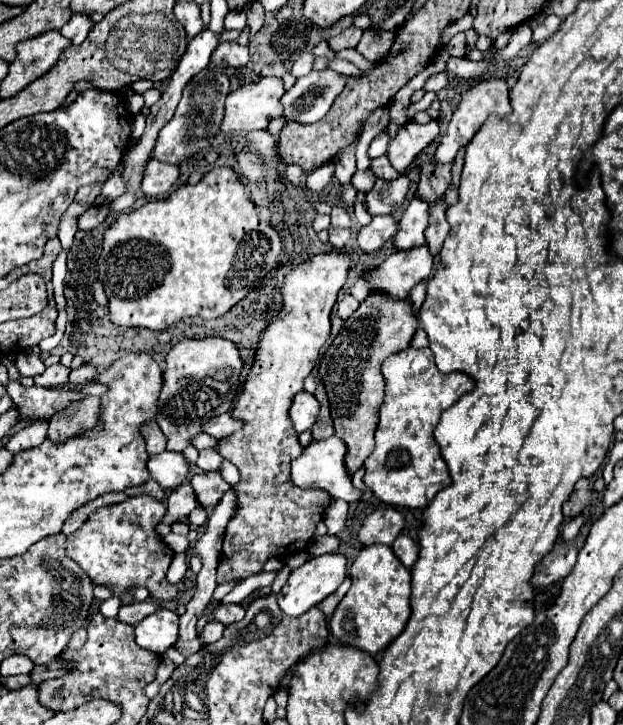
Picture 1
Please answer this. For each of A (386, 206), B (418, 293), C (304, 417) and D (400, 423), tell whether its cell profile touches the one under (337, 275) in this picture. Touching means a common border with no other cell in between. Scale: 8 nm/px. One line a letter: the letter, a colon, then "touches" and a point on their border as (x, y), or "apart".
A: apart
B: apart
C: touches (288, 413)
D: apart

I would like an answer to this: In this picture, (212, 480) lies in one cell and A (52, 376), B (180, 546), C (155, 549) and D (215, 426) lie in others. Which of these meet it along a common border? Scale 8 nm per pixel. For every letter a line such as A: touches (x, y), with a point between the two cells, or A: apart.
A: apart
B: apart
C: apart
D: apart

